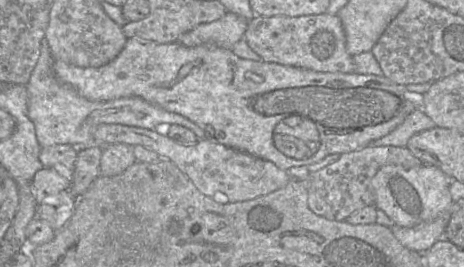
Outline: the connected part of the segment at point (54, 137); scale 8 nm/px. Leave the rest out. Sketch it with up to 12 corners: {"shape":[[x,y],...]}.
{"shape":[[44,39],[28,84],[41,147],[92,145],[100,124],[153,130],[180,114],[139,97],[91,101],[60,83]]}

